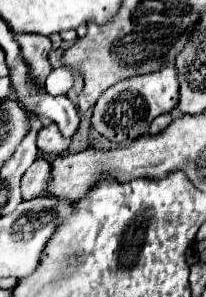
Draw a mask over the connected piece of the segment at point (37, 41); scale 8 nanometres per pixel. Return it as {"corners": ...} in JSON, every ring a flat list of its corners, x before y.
{"corners":[[18,34,16,42,20,44,22,60,28,64,28,68,32,72,32,80,36,80,36,84,44,86,44,80,52,70,52,66,48,62,48,52,50,52,48,36]]}

